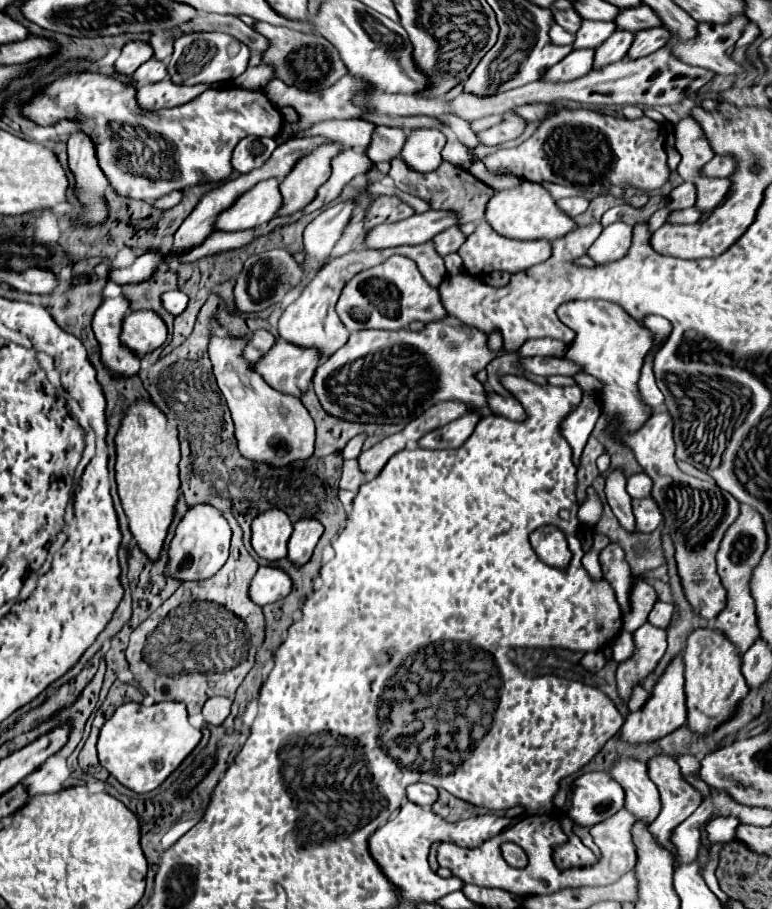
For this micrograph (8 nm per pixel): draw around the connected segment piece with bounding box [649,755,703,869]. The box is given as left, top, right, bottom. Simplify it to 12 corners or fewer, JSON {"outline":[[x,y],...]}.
{"outline":[[657,755],[649,777],[661,793],[661,813],[651,835],[679,867],[673,829],[703,801],[677,761]]}

